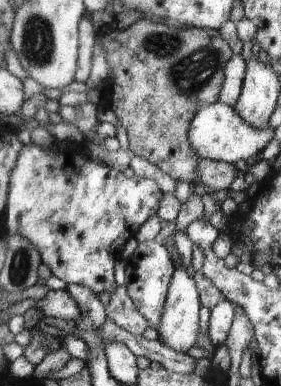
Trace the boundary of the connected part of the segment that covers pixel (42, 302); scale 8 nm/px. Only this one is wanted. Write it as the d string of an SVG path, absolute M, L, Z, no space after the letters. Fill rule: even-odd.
M67 289L50 290L46 296L35 300L35 308L41 310L44 316L73 320L75 325L81 320L81 310L77 301L67 292Z

